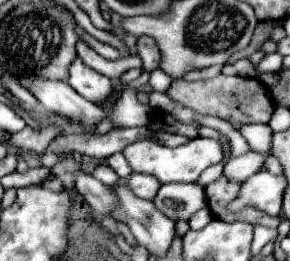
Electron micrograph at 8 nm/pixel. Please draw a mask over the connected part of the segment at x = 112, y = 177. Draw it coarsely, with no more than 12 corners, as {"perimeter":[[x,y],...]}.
{"perimeter":[[98,166],[91,175],[107,186],[119,176],[109,166]]}

